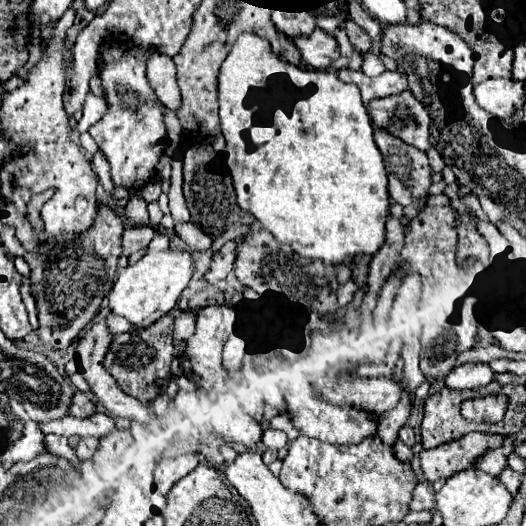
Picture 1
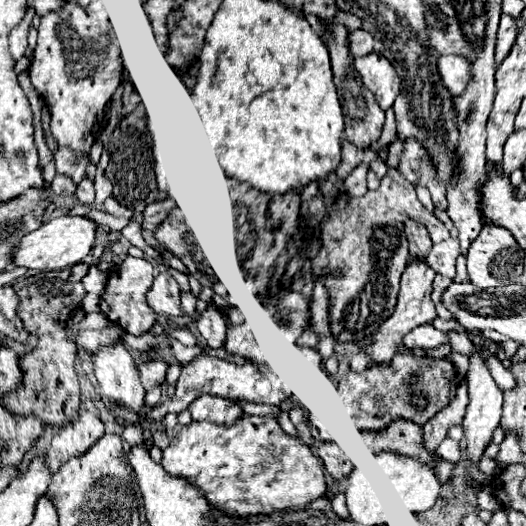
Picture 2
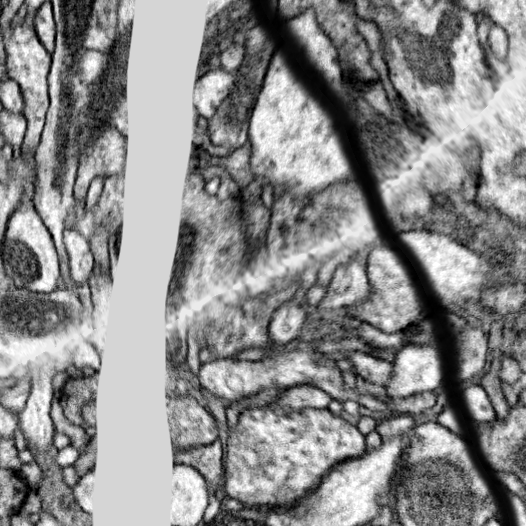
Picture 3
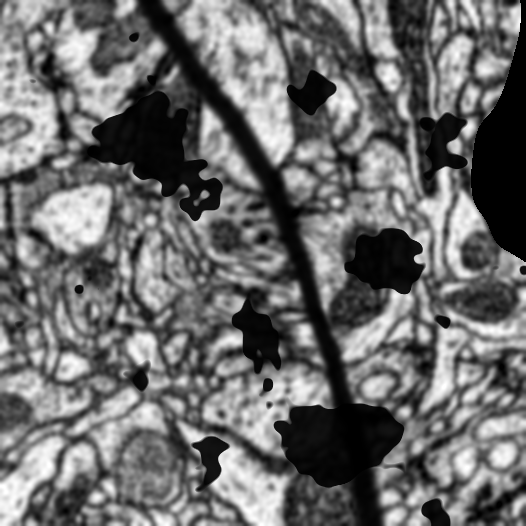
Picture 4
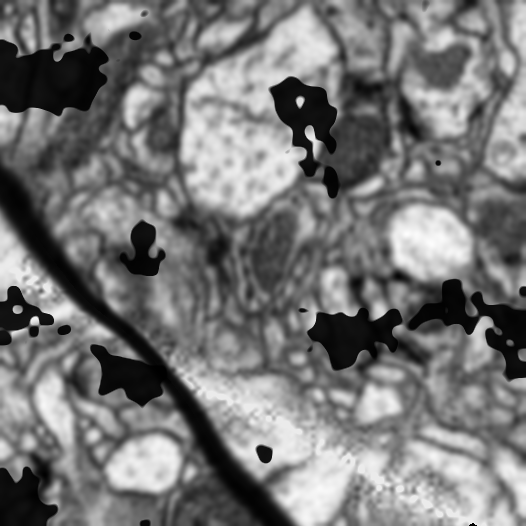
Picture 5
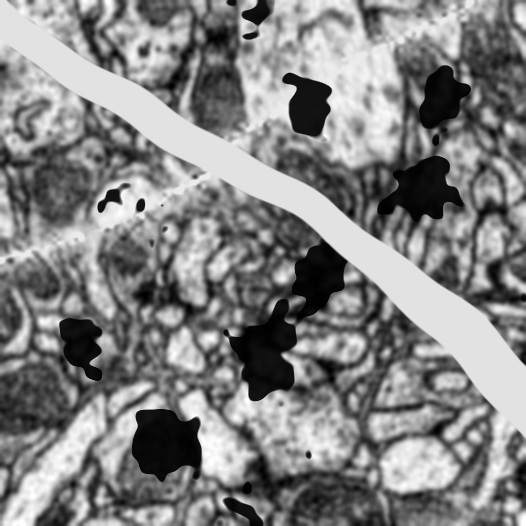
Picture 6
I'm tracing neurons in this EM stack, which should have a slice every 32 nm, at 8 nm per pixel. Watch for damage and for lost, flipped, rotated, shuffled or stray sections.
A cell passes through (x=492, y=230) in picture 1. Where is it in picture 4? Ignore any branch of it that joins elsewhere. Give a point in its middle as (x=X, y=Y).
(x=336, y=257)

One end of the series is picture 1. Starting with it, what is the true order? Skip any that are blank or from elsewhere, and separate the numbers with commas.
1, 6, 5, 2, 3, 4

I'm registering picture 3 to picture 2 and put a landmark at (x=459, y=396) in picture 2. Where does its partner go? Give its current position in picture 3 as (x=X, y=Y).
(x=59, y=411)

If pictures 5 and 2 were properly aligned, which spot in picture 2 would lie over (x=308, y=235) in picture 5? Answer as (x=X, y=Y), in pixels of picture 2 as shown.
(x=163, y=242)

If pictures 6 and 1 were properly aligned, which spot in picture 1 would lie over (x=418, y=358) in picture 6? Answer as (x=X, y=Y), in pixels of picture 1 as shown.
(x=451, y=390)

